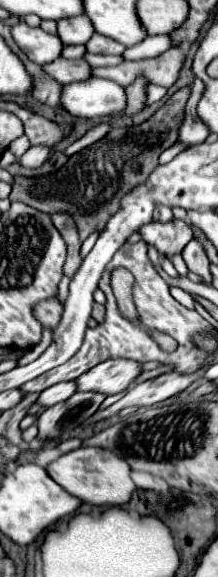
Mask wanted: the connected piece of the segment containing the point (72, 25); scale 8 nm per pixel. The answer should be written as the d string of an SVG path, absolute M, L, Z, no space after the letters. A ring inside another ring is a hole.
M72 16L58 20L58 36L62 44L86 44L94 34L94 26L88 16Z

